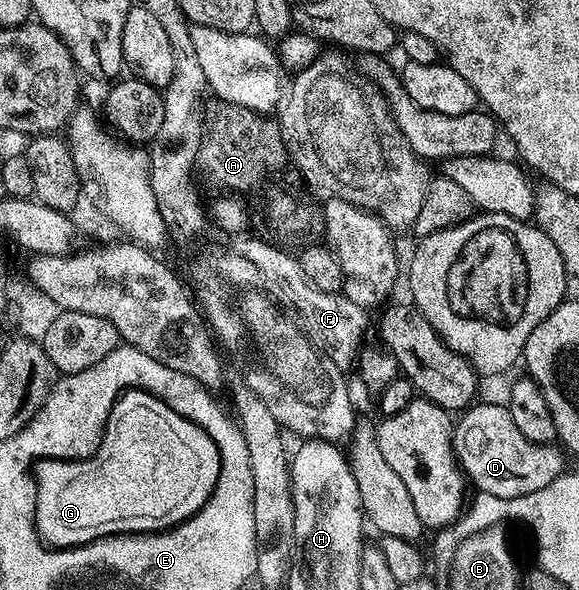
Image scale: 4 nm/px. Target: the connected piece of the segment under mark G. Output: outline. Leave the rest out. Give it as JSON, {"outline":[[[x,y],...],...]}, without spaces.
{"outline":[[[125,383],[125,387],[117,387],[117,395],[109,399],[109,411],[105,411],[105,423],[101,423],[101,435],[97,435],[97,443],[93,443],[93,451],[29,451],[29,467],[25,467],[25,475],[29,475],[29,483],[33,483],[33,495],[29,495],[29,523],[37,527],[37,533],[46,544],[57,549],[79,547],[83,543],[93,543],[96,539],[106,539],[108,535],[144,535],[146,533],[164,533],[172,528],[180,527],[189,519],[201,519],[201,511],[213,503],[213,495],[217,495],[217,483],[221,483],[221,467],[225,467],[225,455],[221,455],[221,439],[213,439],[213,431],[201,423],[201,419],[193,419],[189,411],[177,411],[161,391],[153,391],[153,387],[145,387],[145,383]]]}

